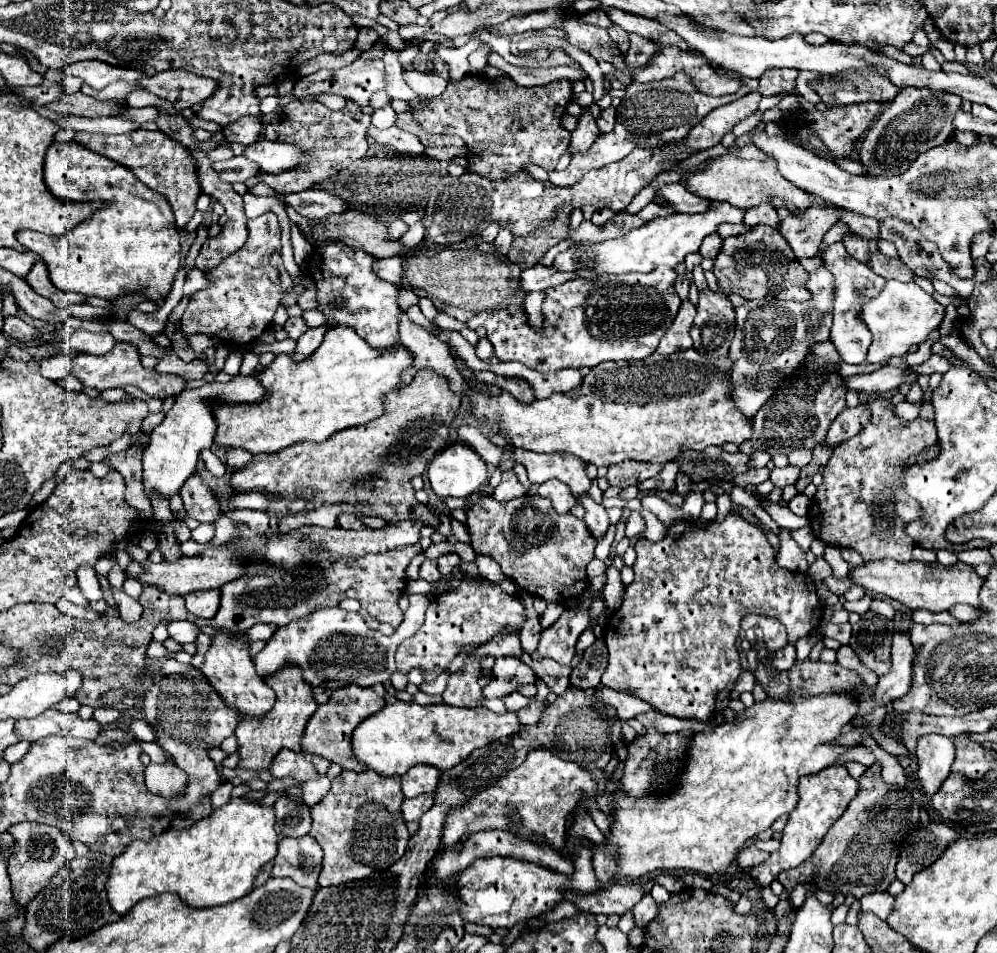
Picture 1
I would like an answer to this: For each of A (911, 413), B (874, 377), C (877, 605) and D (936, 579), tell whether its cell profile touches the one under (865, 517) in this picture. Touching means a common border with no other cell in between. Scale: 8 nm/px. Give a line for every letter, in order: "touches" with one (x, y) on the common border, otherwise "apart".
A: touches (901, 417)
B: touches (880, 394)
C: apart
D: touches (889, 557)

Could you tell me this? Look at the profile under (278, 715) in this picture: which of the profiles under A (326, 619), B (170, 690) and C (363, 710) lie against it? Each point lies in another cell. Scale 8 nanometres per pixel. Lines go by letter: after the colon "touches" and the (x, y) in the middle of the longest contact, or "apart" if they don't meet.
A: touches (299, 669)
B: touches (237, 725)
C: touches (305, 728)

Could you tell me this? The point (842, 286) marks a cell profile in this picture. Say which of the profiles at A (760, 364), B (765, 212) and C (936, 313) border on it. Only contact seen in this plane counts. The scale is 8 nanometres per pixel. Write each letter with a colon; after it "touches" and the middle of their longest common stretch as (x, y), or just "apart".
A: touches (832, 299)
B: apart
C: touches (863, 322)

